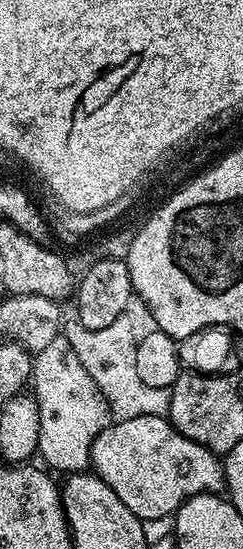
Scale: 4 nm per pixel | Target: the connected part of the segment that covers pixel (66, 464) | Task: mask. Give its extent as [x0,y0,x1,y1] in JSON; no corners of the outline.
[31,343,106,471]

